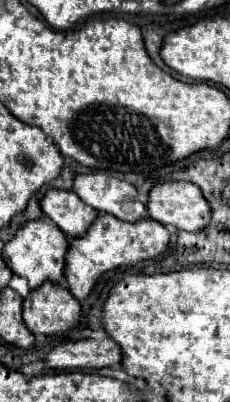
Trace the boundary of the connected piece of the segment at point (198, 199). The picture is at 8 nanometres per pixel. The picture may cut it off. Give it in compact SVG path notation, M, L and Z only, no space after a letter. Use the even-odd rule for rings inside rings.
M164 181L148 191L148 215L184 231L200 231L210 221L210 205L200 187L188 181Z

